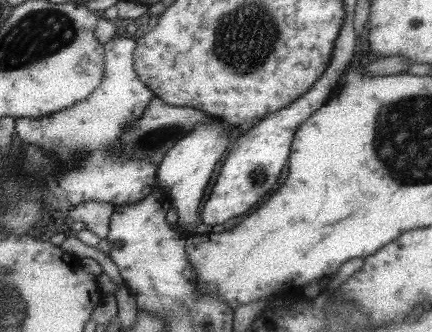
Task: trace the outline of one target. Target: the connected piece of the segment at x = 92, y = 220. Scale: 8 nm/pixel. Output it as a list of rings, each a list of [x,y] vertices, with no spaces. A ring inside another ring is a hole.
[[[88,201],[71,207],[69,217],[74,222],[82,222],[86,230],[102,239],[109,232],[110,216],[114,213],[113,206],[98,201]]]

